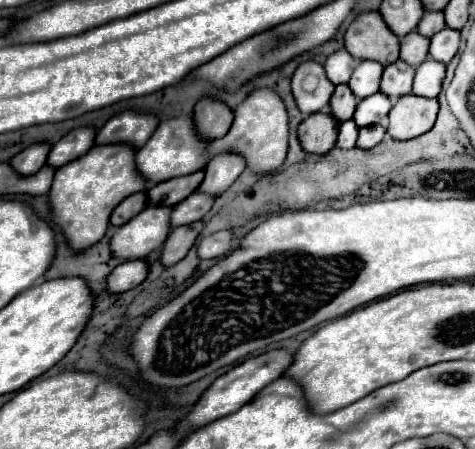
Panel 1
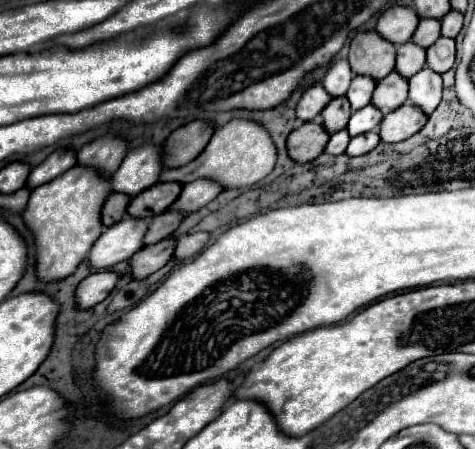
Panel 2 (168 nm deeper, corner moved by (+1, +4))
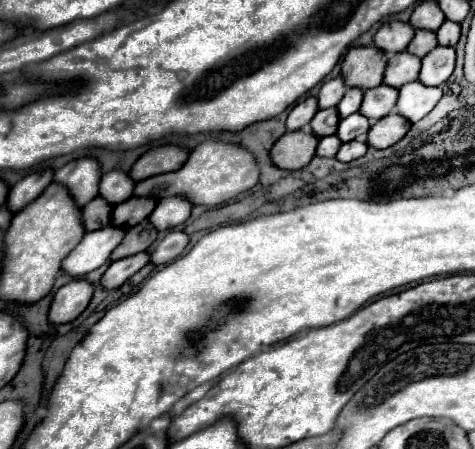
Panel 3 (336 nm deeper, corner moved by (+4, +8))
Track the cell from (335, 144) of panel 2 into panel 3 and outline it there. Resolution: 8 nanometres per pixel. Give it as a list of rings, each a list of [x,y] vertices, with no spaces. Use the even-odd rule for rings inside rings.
[[[332,134],[332,136],[324,136],[324,138],[320,138],[320,142],[318,142],[318,150],[316,150],[316,154],[318,154],[318,156],[332,158],[332,156],[336,156],[340,144],[342,144],[342,142],[340,142],[340,138],[338,138],[336,134]]]

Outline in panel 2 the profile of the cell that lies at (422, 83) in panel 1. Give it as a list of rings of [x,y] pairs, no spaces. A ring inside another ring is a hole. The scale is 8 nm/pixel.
[[[423,68],[409,80],[409,102],[429,116],[441,102],[441,90],[441,76],[429,68]]]

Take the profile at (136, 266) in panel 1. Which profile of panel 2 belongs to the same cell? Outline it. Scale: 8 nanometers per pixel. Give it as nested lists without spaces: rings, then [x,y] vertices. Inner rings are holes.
[[[95,272],[91,276],[87,276],[85,280],[79,282],[77,290],[75,290],[75,304],[79,310],[89,310],[95,304],[103,302],[107,298],[107,294],[113,290],[115,282],[117,282],[117,274],[115,272]]]

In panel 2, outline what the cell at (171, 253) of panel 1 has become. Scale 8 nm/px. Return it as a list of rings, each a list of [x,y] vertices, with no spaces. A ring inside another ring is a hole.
[[[165,238],[155,246],[145,246],[139,252],[135,252],[135,256],[129,260],[131,266],[131,276],[135,280],[143,280],[149,274],[157,272],[159,268],[163,268],[175,250],[175,240],[173,238]]]

